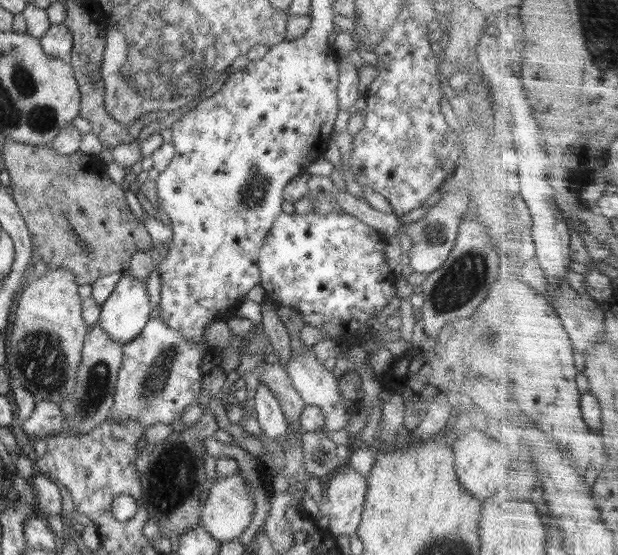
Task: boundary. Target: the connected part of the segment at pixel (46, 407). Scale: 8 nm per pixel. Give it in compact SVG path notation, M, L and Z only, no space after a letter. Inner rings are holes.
M35 401L35 408L26 421L22 421L22 428L28 435L35 438L54 436L66 432L66 425L61 407L50 401Z

